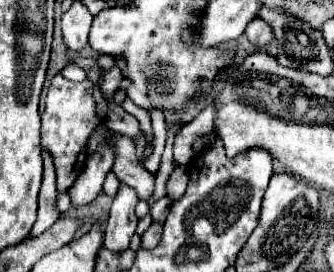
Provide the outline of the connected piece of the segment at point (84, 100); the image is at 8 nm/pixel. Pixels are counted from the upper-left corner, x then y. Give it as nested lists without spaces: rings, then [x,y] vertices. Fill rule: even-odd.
[[[56,74],[50,82],[46,108],[42,112],[42,150],[48,152],[56,168],[56,190],[66,192],[80,176],[86,162],[86,144],[92,130],[102,122],[108,110],[106,98],[92,80],[70,82],[62,74]]]

